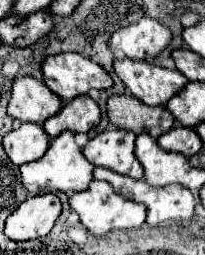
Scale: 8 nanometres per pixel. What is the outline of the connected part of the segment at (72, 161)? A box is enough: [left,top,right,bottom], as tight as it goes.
[20,131,94,193]

